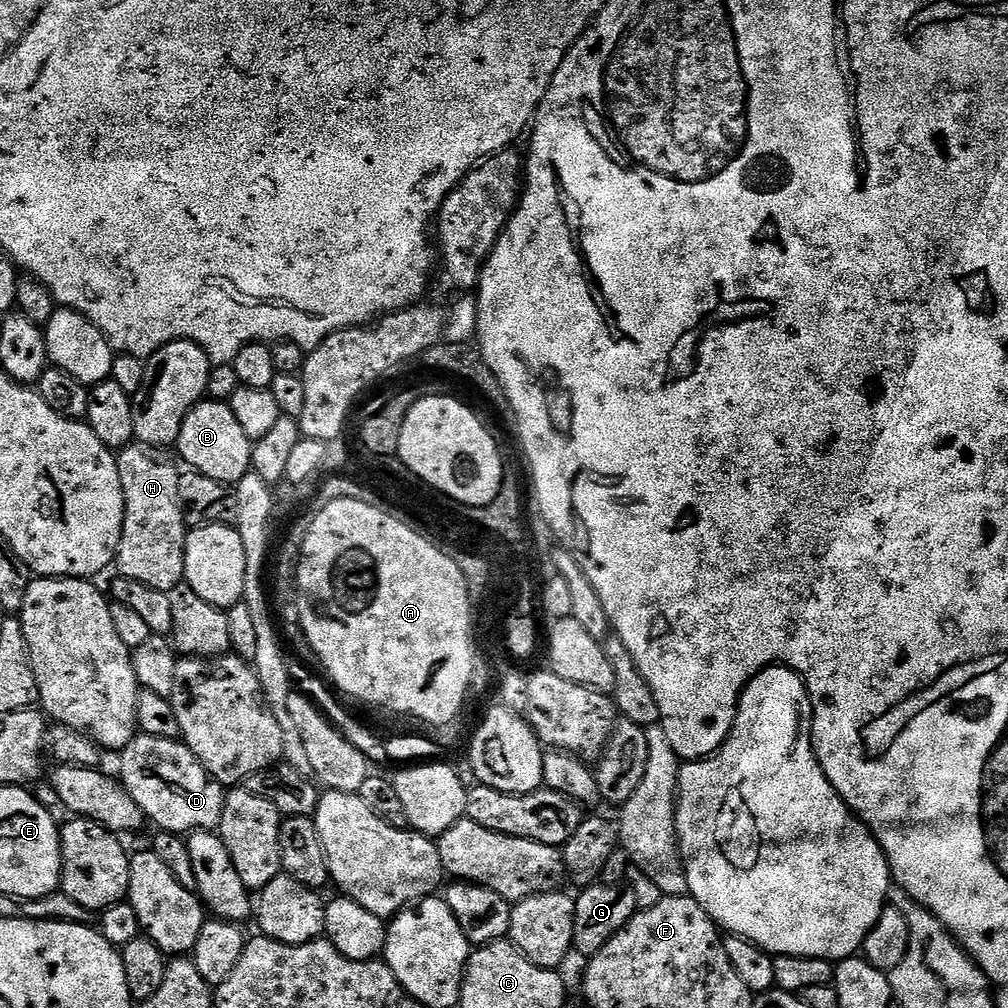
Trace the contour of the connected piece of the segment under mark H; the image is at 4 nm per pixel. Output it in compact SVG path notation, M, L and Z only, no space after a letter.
M133 442L115 453L118 479L122 481L124 521L114 568L119 575L142 582L142 586L169 593L184 583L184 547L190 529L184 523L178 502L181 473L176 472L164 452L167 451L155 444Z

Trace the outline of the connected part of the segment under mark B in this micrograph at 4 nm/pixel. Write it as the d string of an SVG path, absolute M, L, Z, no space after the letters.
M205 398L194 405L186 422L182 422L174 448L180 451L181 458L188 463L191 471L206 474L206 478L214 478L214 482L235 486L252 471L253 443L253 440L246 438L238 418L234 418L231 403Z

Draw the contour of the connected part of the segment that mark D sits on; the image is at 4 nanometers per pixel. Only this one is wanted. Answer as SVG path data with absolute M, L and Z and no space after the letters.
M138 734L119 753L120 774L118 780L123 784L134 800L144 811L145 817L157 825L157 829L177 834L191 834L201 830L219 829L222 810L224 809L225 785L218 783L194 758L194 754L179 739L167 740L166 738L150 738Z

